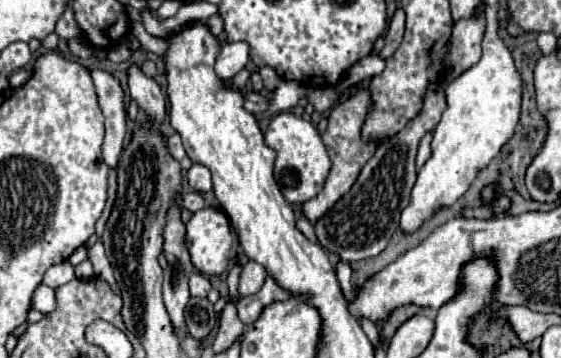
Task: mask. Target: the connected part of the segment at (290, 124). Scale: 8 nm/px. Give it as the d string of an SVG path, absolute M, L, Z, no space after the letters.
M280 112L270 120L264 140L276 152L274 178L278 182L284 198L290 204L304 204L310 198L314 198L326 182L326 176L330 172L330 158L322 144L322 138L320 138L318 130L312 126L312 122L298 118L290 112Z

